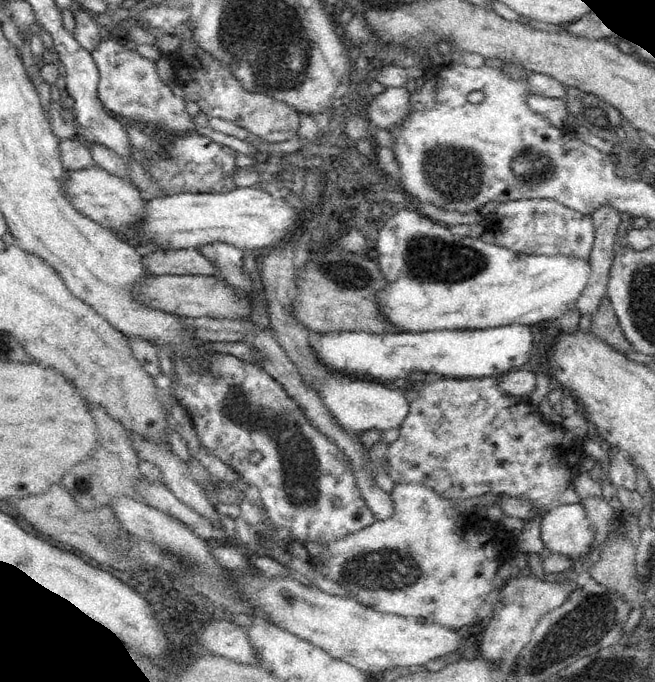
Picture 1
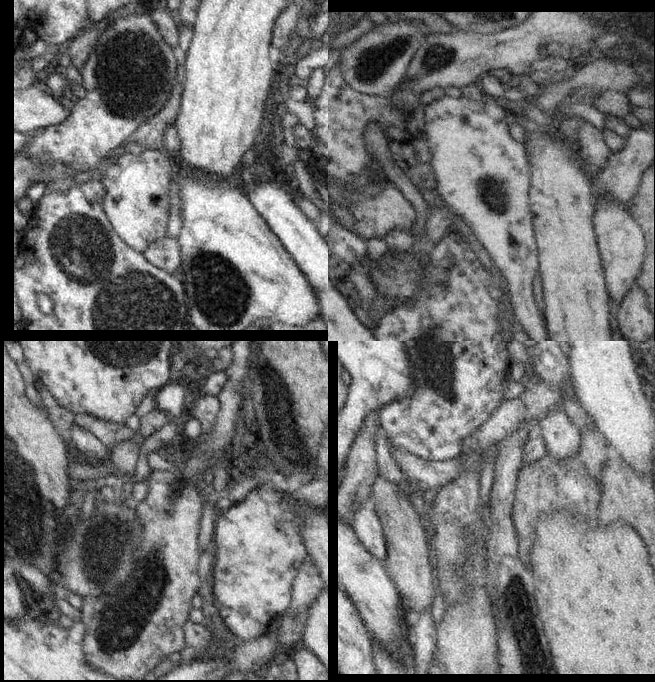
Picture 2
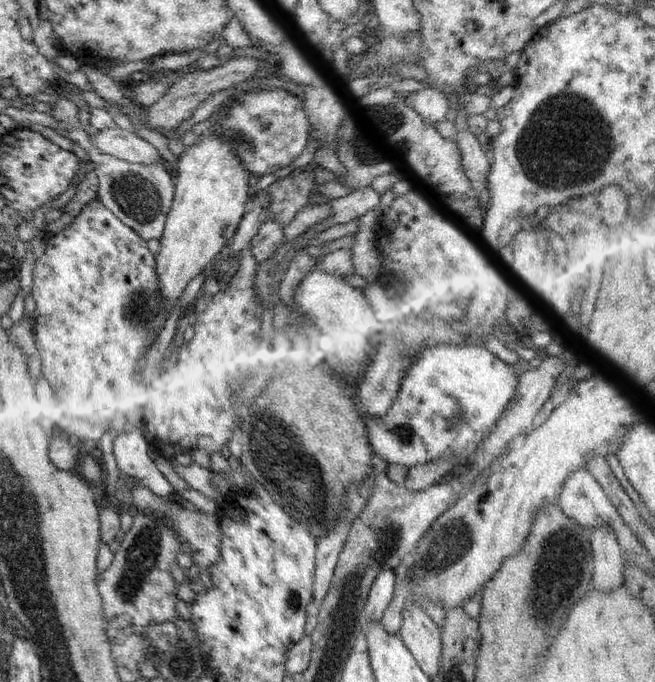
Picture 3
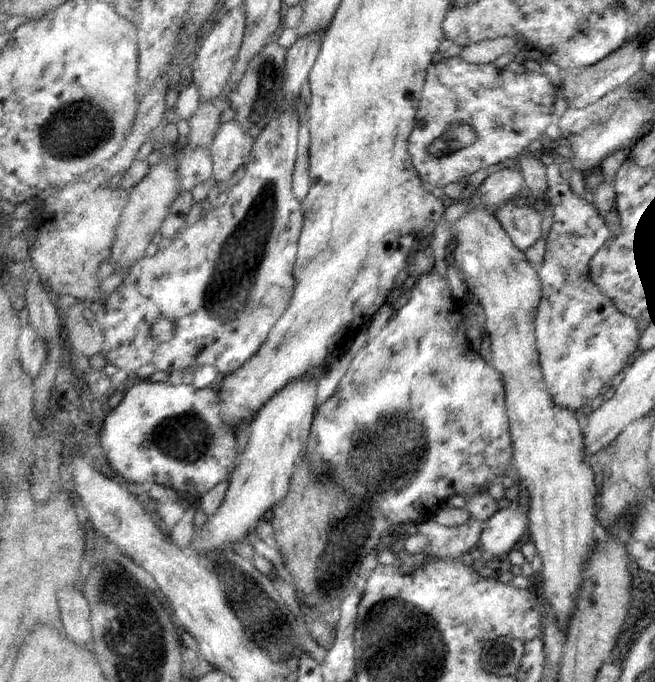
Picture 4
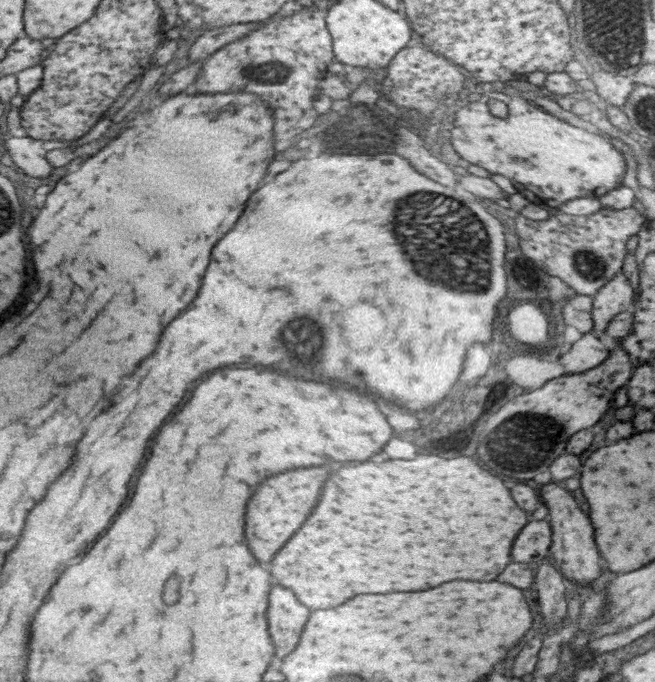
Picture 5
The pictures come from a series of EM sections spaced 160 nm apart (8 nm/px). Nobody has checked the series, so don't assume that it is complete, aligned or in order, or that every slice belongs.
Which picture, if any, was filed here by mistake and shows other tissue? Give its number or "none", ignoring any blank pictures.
5

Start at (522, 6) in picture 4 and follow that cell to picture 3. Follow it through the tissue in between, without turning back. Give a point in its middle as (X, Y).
(113, 2)

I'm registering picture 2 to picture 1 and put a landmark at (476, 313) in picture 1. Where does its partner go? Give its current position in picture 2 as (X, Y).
(236, 217)

